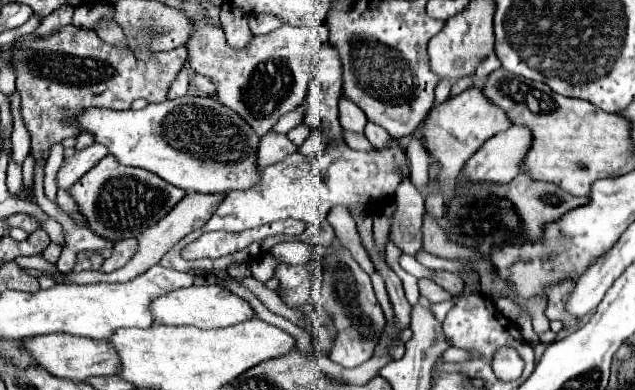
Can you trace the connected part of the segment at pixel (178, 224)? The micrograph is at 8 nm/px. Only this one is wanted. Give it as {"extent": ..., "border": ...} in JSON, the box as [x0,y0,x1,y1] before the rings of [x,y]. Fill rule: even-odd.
{"extent":[69,193,227,283],"border":[[[187,193],[171,211],[169,215],[165,215],[159,223],[155,223],[155,227],[149,227],[147,231],[143,231],[143,235],[139,235],[139,251],[135,253],[135,257],[121,269],[113,271],[113,273],[103,273],[103,271],[81,271],[81,273],[69,273],[69,283],[93,283],[93,281],[131,281],[137,275],[145,273],[147,267],[153,267],[159,263],[159,259],[187,233],[203,227],[207,223],[207,219],[215,213],[217,203],[221,203],[225,199],[227,193],[215,193],[215,195],[199,195],[199,193]]]}

